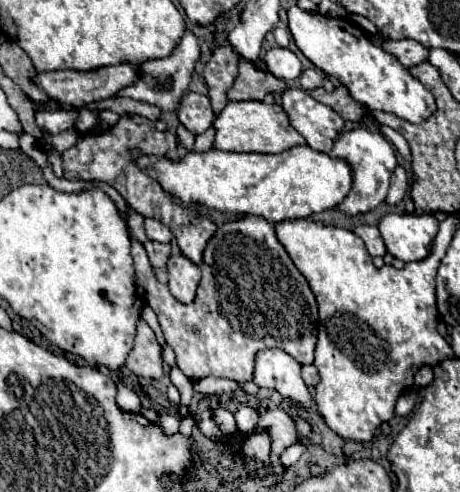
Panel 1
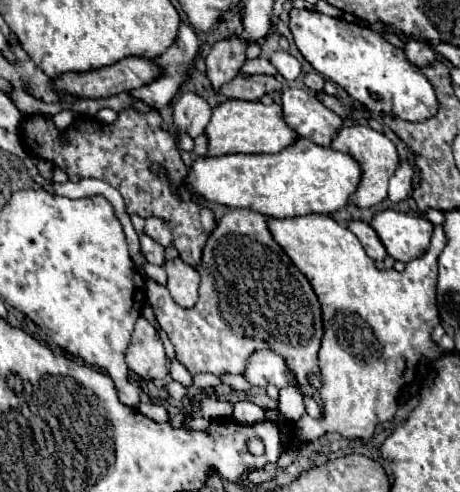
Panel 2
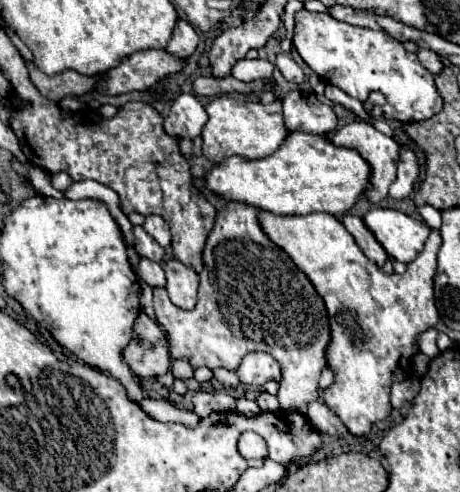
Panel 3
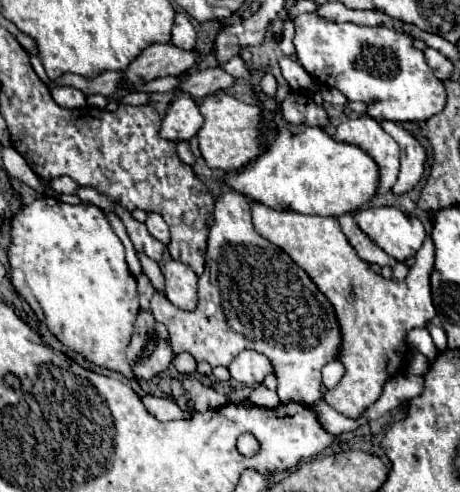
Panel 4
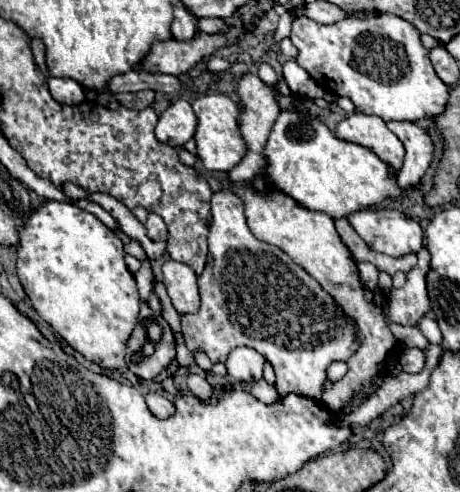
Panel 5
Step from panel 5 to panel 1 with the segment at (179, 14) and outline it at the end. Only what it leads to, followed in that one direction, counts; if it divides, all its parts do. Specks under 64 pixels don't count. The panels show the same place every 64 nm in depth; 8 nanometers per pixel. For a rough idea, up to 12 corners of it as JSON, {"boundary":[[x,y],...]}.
{"boundary":[[186,30],[172,56],[142,62],[116,96],[172,112],[200,58]]}

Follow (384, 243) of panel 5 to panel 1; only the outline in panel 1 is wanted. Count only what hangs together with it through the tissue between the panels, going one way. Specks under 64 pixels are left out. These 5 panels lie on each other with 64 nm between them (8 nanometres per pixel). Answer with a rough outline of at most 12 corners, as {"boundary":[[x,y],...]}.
{"boundary":[[388,214],[378,224],[388,252],[420,262],[438,232],[434,214]]}

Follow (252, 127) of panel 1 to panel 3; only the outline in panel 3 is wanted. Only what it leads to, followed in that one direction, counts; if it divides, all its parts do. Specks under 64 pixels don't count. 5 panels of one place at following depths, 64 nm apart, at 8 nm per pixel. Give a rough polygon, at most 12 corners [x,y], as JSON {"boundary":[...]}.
{"boundary":[[218,96],[204,154],[264,158],[290,134],[282,102]]}

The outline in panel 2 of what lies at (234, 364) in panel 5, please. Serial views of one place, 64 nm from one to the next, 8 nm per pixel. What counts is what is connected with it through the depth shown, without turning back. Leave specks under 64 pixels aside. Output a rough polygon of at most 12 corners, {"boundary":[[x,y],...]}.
{"boundary":[[274,350],[254,352],[244,378],[252,386],[298,386]]}

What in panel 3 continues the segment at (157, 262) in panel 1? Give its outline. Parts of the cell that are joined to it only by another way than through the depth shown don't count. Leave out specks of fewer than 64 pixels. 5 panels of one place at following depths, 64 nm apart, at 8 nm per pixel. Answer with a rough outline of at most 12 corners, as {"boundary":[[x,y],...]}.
{"boundary":[[134,226],[136,252],[148,260],[162,262],[164,248]]}

